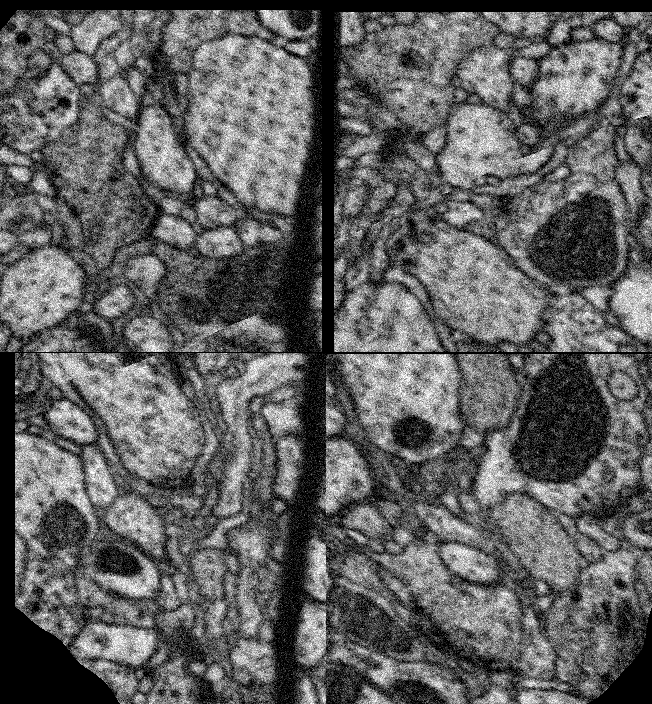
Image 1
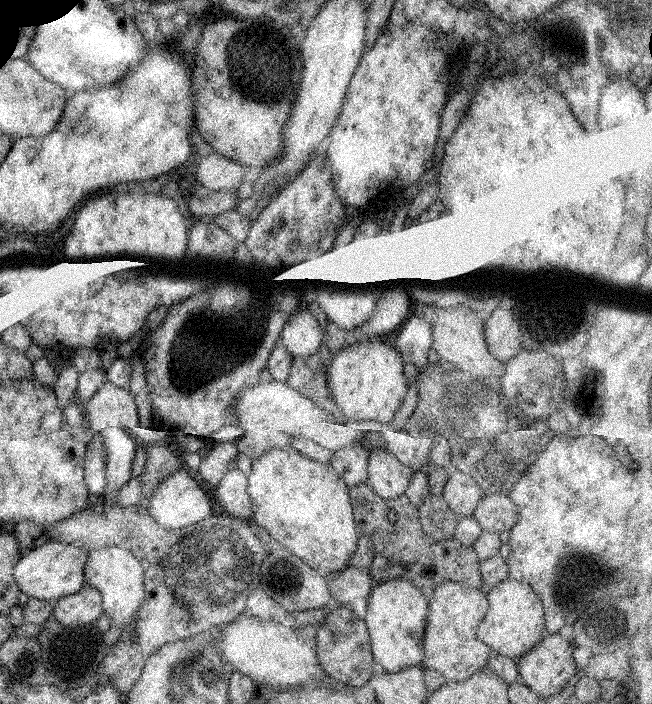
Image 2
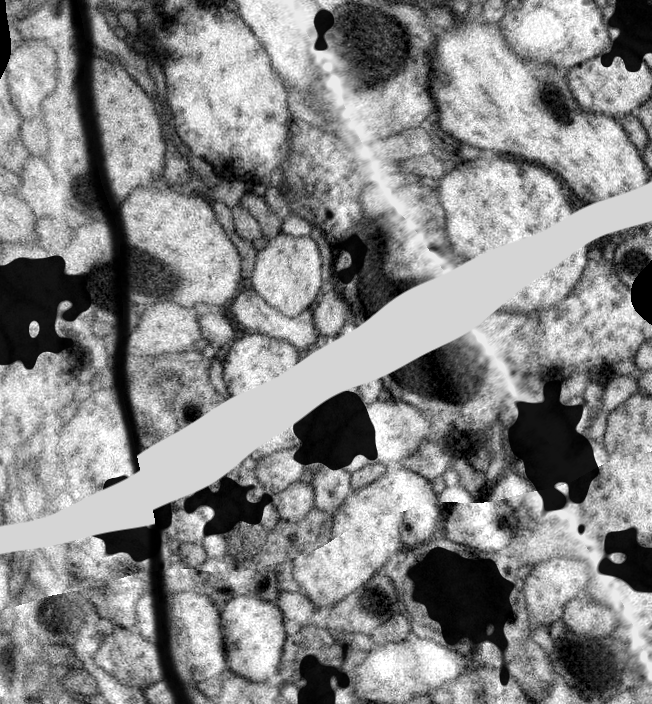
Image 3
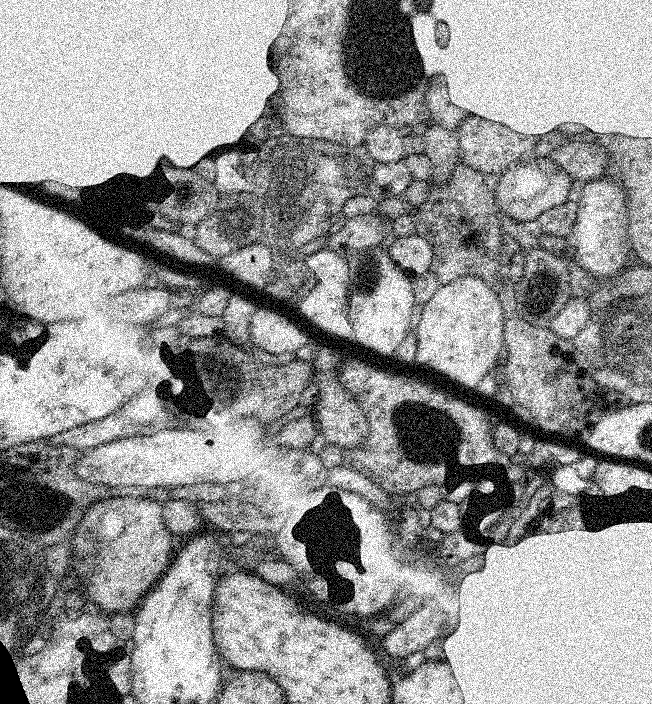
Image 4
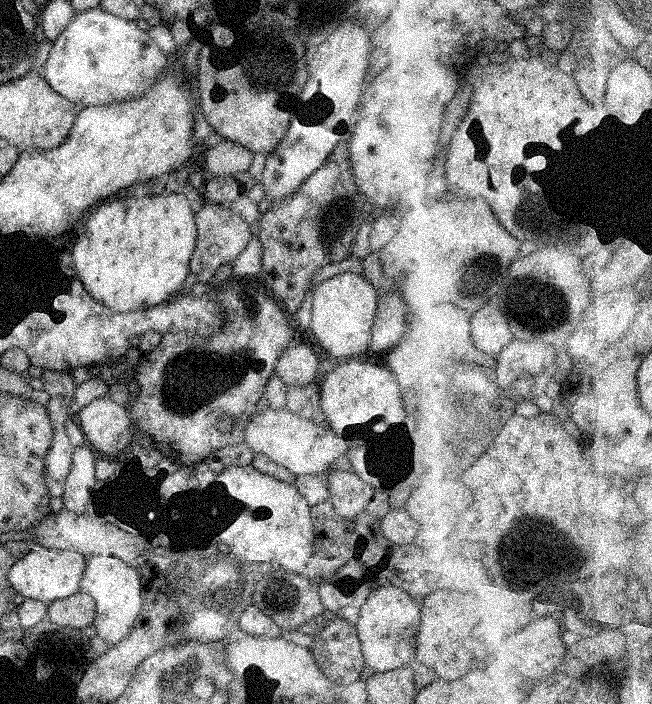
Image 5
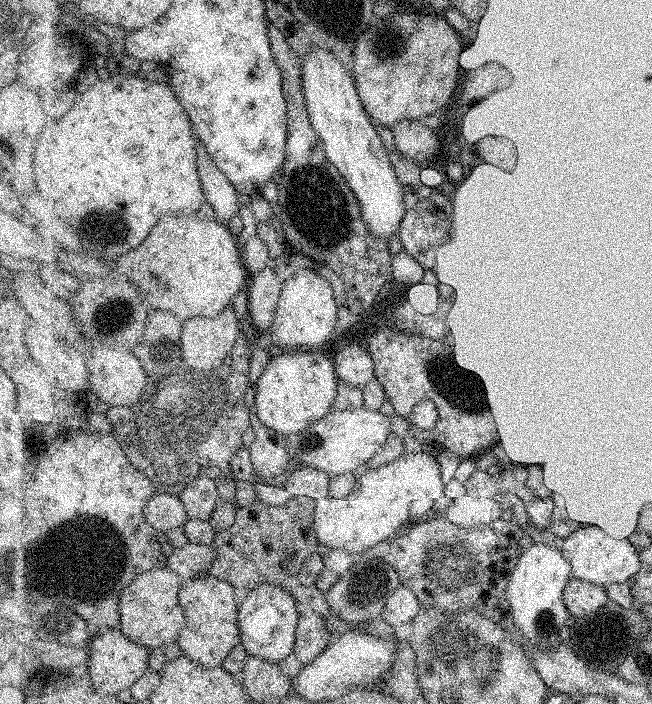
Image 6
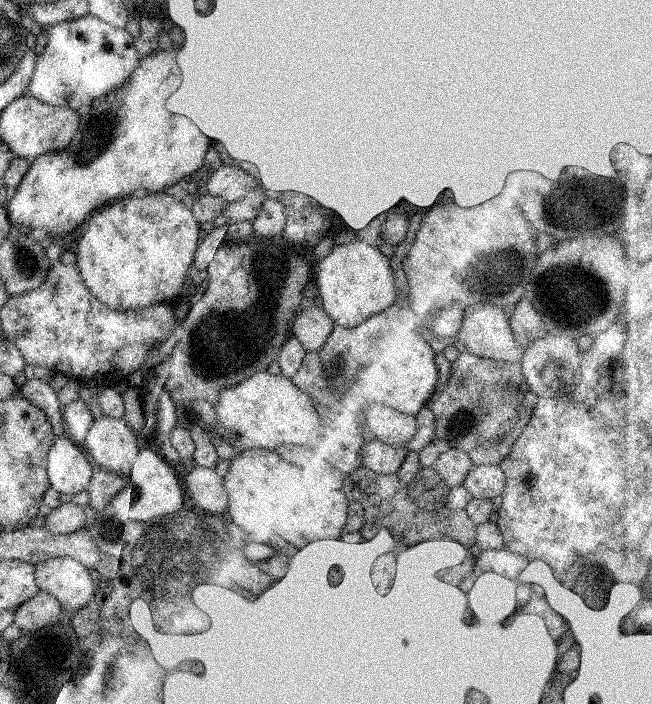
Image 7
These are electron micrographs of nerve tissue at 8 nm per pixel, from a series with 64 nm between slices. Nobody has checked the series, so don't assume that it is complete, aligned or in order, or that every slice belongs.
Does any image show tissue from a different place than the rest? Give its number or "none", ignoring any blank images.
1

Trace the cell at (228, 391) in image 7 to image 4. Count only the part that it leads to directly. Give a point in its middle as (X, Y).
(381, 301)

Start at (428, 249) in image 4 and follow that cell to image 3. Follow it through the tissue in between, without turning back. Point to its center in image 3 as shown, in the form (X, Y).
(297, 501)

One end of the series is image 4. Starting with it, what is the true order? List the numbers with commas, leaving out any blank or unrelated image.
4, 6, 5, 2, 3, 7

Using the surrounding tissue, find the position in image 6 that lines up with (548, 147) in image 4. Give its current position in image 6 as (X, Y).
(240, 661)

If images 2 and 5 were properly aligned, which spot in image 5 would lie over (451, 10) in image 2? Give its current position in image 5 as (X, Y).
(457, 4)

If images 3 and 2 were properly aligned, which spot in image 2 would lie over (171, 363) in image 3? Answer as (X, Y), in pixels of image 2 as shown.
(456, 383)

